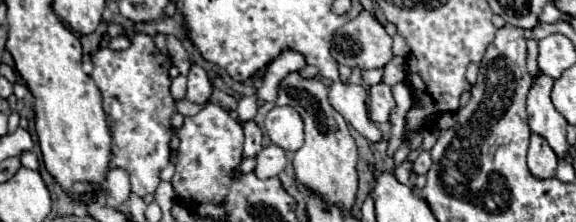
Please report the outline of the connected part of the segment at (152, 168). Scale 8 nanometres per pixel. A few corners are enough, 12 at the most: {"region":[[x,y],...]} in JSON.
{"region":[[144,32],[100,48],[92,80],[110,170],[144,198],[170,164],[170,58]]}

